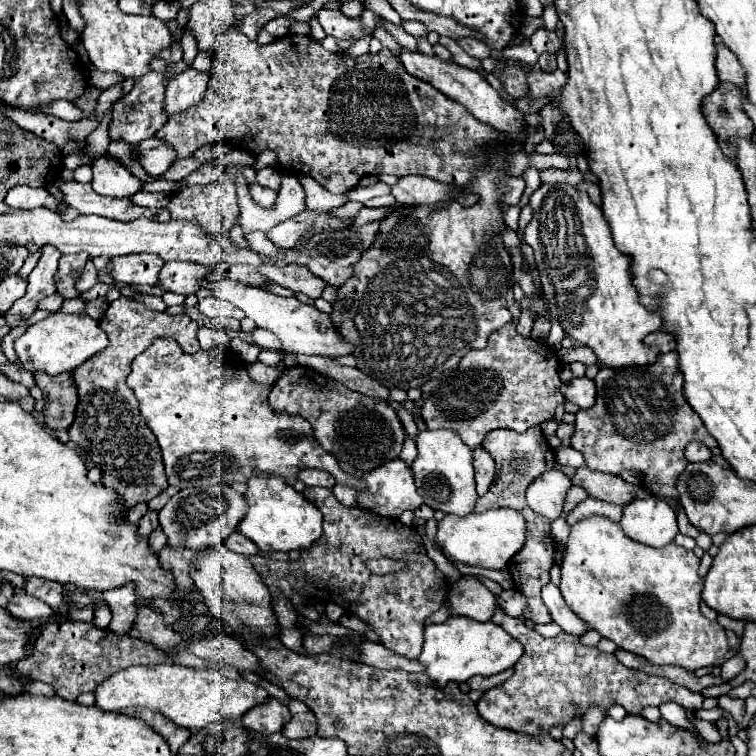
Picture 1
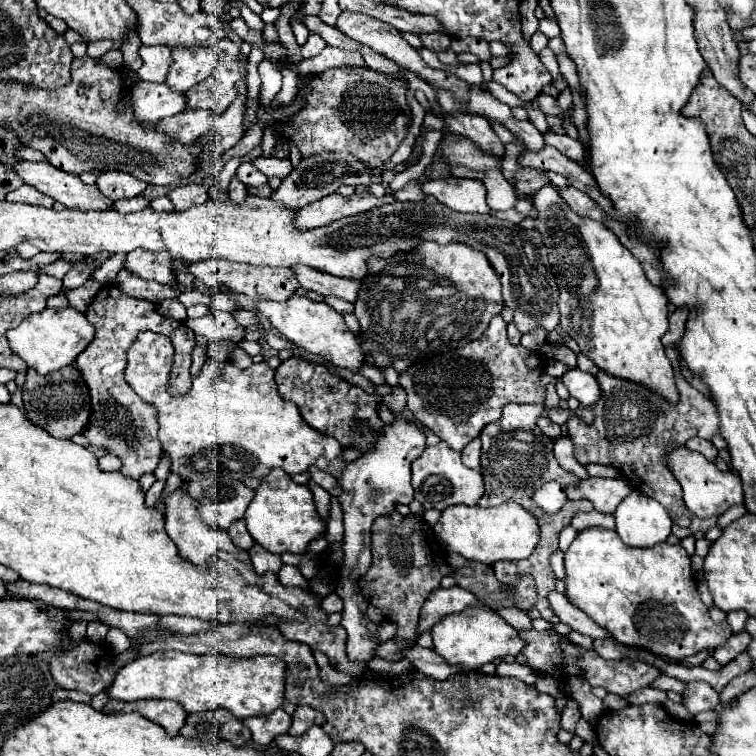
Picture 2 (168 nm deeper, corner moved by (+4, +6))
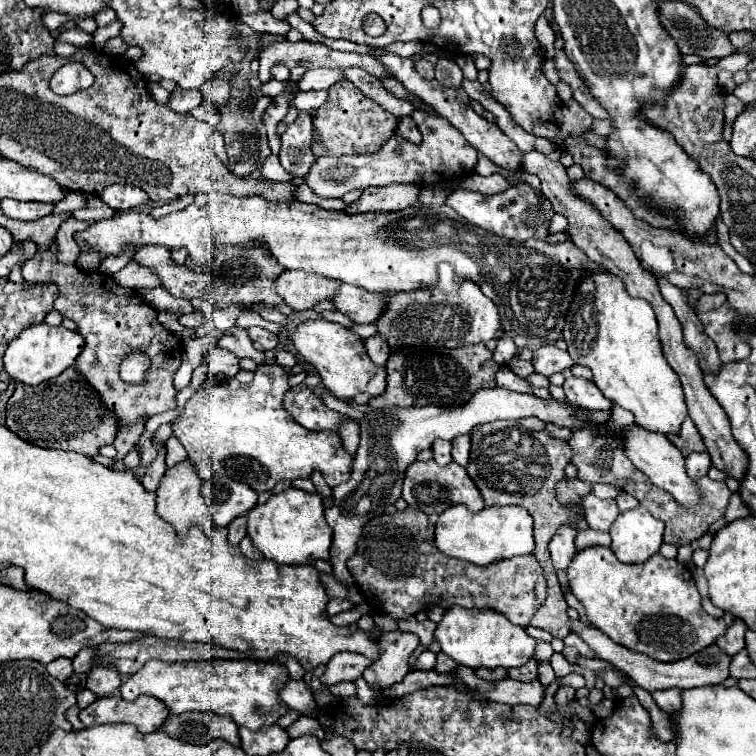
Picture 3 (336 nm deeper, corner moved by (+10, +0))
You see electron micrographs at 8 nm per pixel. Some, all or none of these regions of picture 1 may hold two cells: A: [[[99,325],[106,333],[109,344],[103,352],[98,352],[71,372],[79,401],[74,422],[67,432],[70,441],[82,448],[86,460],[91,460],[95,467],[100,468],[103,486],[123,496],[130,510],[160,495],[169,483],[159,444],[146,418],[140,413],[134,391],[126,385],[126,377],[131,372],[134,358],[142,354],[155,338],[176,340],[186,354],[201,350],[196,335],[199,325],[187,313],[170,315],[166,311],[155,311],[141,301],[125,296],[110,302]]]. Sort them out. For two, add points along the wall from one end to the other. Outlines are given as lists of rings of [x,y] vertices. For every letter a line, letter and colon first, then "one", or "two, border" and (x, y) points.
A: one

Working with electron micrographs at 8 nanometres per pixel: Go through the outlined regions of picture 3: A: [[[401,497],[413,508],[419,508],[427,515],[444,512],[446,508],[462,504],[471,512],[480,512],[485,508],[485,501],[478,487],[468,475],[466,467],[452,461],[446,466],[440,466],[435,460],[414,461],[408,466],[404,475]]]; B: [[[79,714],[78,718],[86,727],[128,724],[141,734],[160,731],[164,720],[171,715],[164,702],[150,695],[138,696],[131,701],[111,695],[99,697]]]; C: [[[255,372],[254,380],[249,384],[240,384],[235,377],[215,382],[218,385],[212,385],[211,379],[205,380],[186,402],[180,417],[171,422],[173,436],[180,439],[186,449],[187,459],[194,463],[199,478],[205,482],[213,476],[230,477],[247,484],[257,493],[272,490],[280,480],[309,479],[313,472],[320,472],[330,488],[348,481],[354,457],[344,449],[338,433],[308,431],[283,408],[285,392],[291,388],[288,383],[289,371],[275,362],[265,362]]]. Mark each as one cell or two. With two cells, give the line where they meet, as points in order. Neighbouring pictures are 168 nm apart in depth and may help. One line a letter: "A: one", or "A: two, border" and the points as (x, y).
A: one
B: one
C: one

